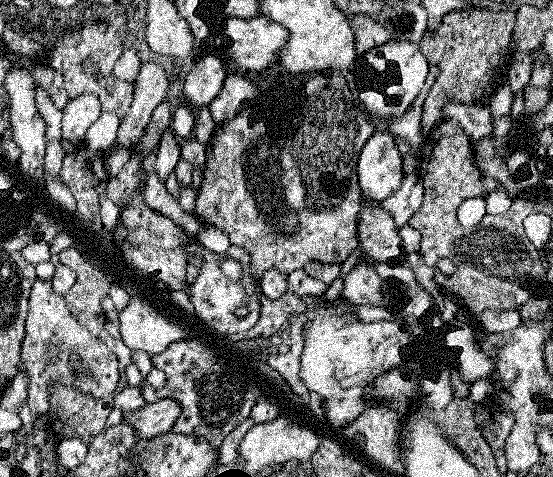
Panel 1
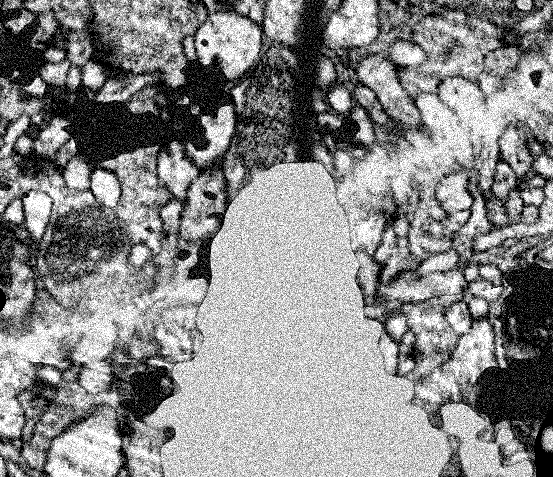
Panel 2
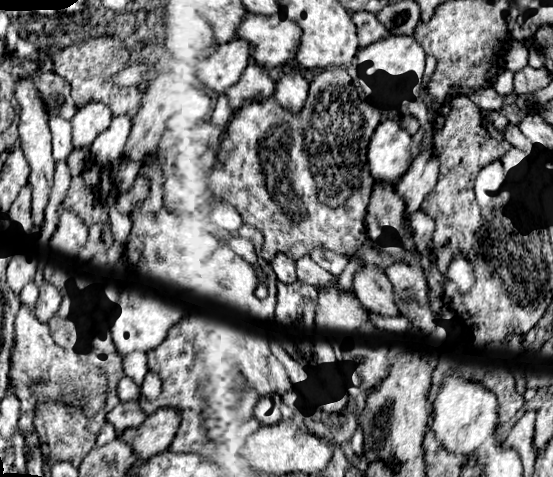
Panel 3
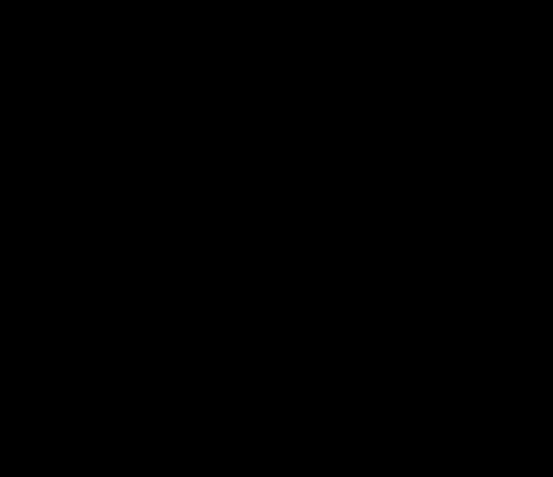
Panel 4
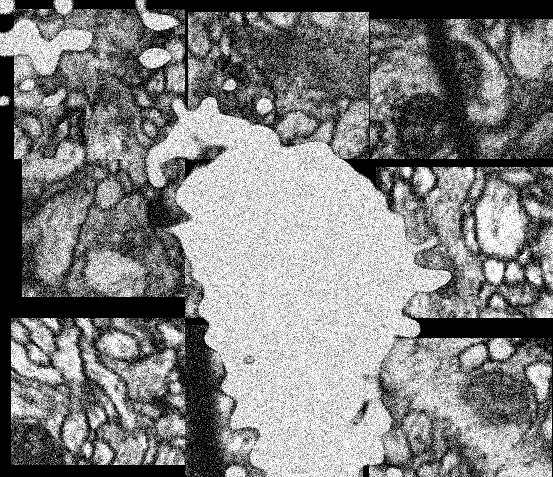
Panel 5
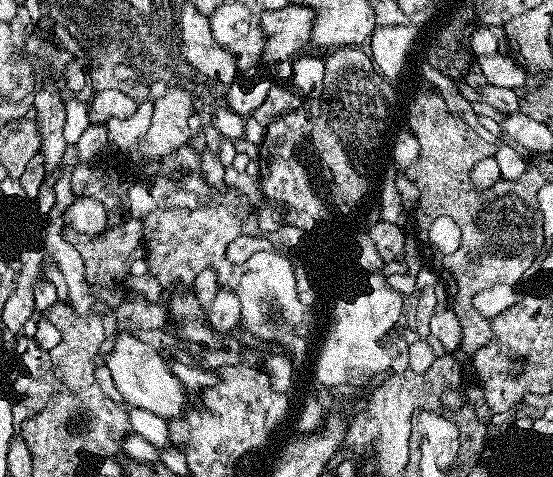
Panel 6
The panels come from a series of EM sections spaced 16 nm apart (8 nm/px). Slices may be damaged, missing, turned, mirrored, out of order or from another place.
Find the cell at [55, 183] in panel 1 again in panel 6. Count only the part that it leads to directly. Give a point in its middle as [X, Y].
[88, 217]

